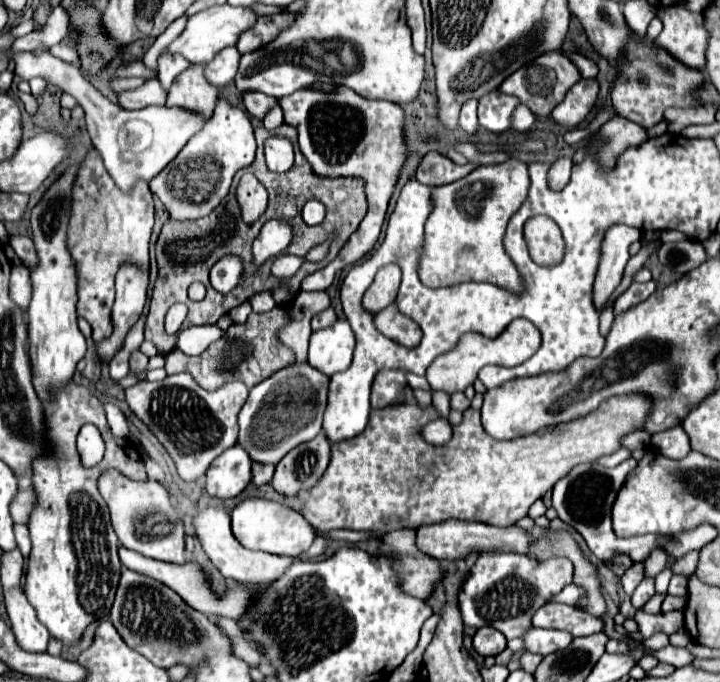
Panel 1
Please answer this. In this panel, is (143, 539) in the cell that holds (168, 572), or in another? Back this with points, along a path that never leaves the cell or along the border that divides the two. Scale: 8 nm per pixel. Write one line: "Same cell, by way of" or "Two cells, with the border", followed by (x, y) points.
Two cells, with the border (120, 546), (136, 551), (151, 559), (175, 563)

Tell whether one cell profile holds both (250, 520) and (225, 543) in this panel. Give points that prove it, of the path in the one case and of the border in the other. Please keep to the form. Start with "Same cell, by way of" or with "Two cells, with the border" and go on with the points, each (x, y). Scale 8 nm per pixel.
Two cells, with the border (230, 513), (233, 535), (243, 547), (275, 555), (289, 556), (295, 559)

